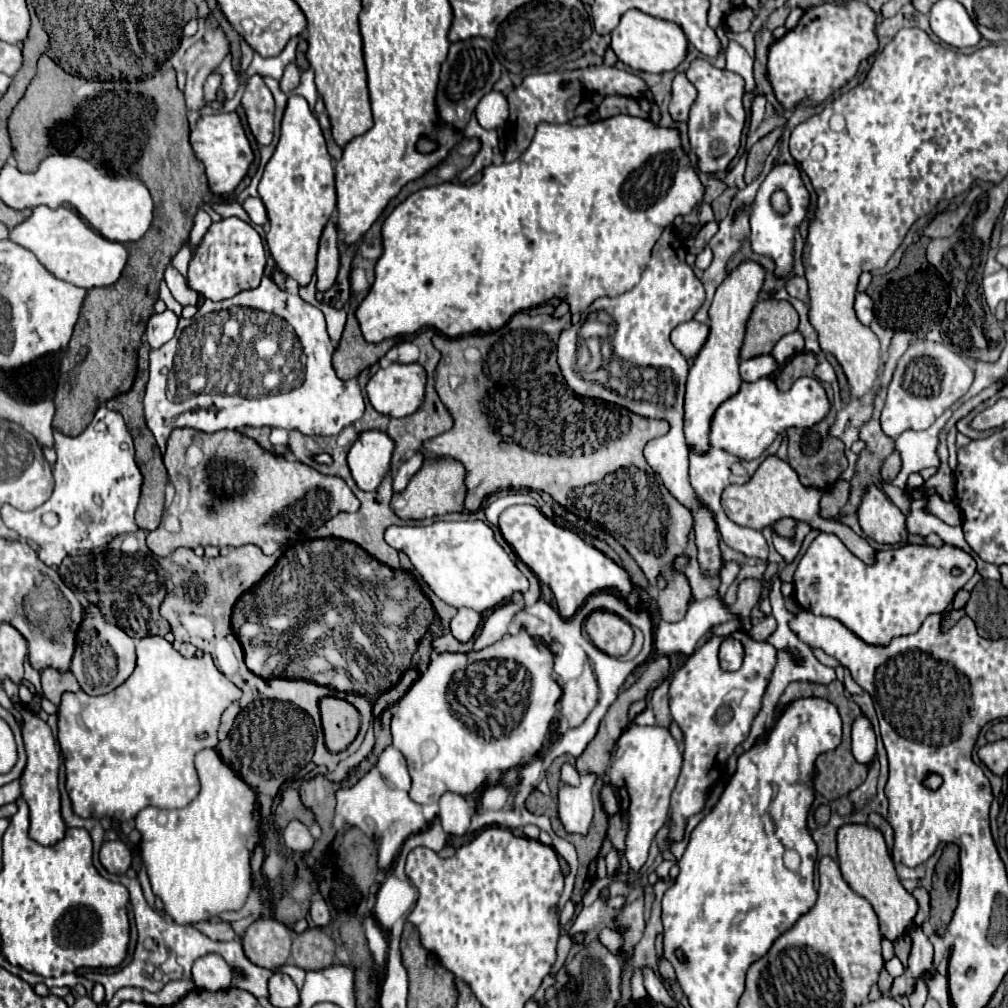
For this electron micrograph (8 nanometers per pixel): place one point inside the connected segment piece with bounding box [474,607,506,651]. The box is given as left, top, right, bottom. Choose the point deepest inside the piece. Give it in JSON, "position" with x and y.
{"position":[493,629]}

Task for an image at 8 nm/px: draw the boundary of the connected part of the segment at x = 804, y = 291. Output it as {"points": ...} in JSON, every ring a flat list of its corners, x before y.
{"points":[[792,277,786,281,786,291,790,297,796,297,808,305,808,283,804,277]]}

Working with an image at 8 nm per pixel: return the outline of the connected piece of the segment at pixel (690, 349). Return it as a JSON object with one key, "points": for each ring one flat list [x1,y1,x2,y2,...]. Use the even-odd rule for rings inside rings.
{"points":[[686,321,680,323,674,331,672,331,672,343,674,347,682,353,682,355,698,355,698,349,702,347,702,343,706,341,710,329,704,323,698,321],[696,331,698,331,698,341,696,341],[698,343,698,345,696,345]]}

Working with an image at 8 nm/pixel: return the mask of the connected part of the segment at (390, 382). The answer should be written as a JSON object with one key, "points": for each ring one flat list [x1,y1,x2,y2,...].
{"points":[[390,363,388,367,380,367,368,381,366,393,370,399,370,405,388,417,406,417,420,409,424,401,424,387,426,387,426,371,418,363,402,365,402,363]]}

